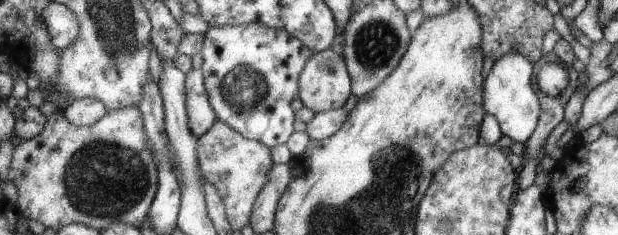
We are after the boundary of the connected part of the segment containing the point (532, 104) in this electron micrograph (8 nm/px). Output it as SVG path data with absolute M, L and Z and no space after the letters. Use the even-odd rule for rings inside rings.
M511 53L494 62L484 84L486 109L499 119L504 136L521 143L526 143L533 136L541 116L541 102L531 82L533 62L521 53Z

